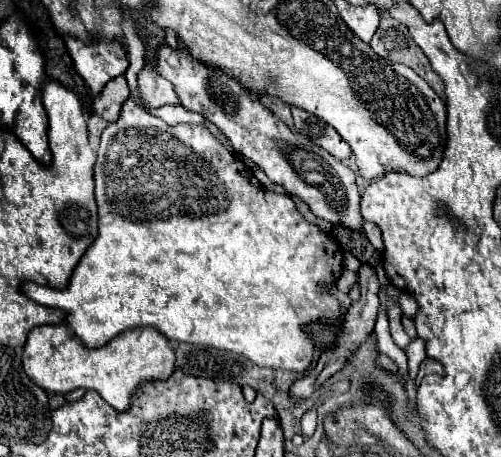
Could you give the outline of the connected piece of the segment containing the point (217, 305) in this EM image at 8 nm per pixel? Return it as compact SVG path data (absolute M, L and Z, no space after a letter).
M128 98L122 104L120 118L116 122L110 122L108 128L102 132L100 146L98 146L98 158L94 164L94 196L98 204L98 236L90 244L90 248L80 258L78 266L72 270L70 284L62 290L50 288L50 286L36 286L34 282L22 284L22 294L46 308L58 308L64 312L64 324L78 336L78 340L86 348L102 348L106 346L114 336L120 336L126 330L136 330L142 326L156 328L166 336L170 342L186 342L194 346L204 348L216 348L216 350L228 350L234 352L246 360L250 360L254 366L264 368L282 368L292 372L304 372L310 368L312 356L314 356L314 342L308 334L302 332L302 324L324 318L324 320L336 320L342 314L342 306L338 300L334 300L328 294L322 294L318 286L322 282L334 284L342 270L342 252L338 244L326 236L318 226L308 224L296 210L290 196L280 196L270 190L266 190L244 166L242 160L232 156L202 124L176 124L168 126L160 118L150 116L138 104Z

